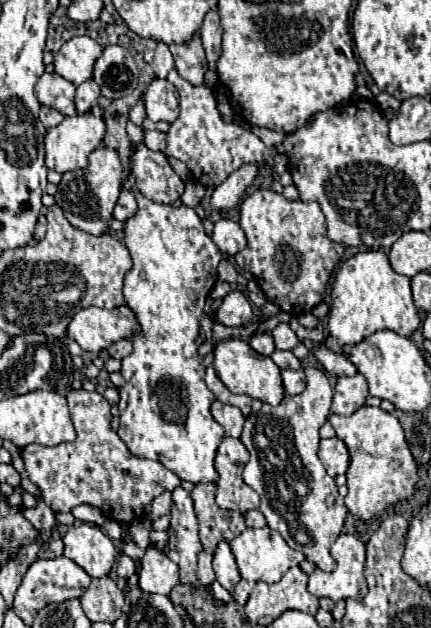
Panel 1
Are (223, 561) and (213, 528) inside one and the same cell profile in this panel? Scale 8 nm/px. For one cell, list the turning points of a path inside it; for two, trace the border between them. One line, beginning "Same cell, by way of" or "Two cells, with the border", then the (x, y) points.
Two cells, with the border (213, 555), (214, 552), (216, 552), (217, 545), (219, 545), (220, 542), (226, 541), (229, 543)

